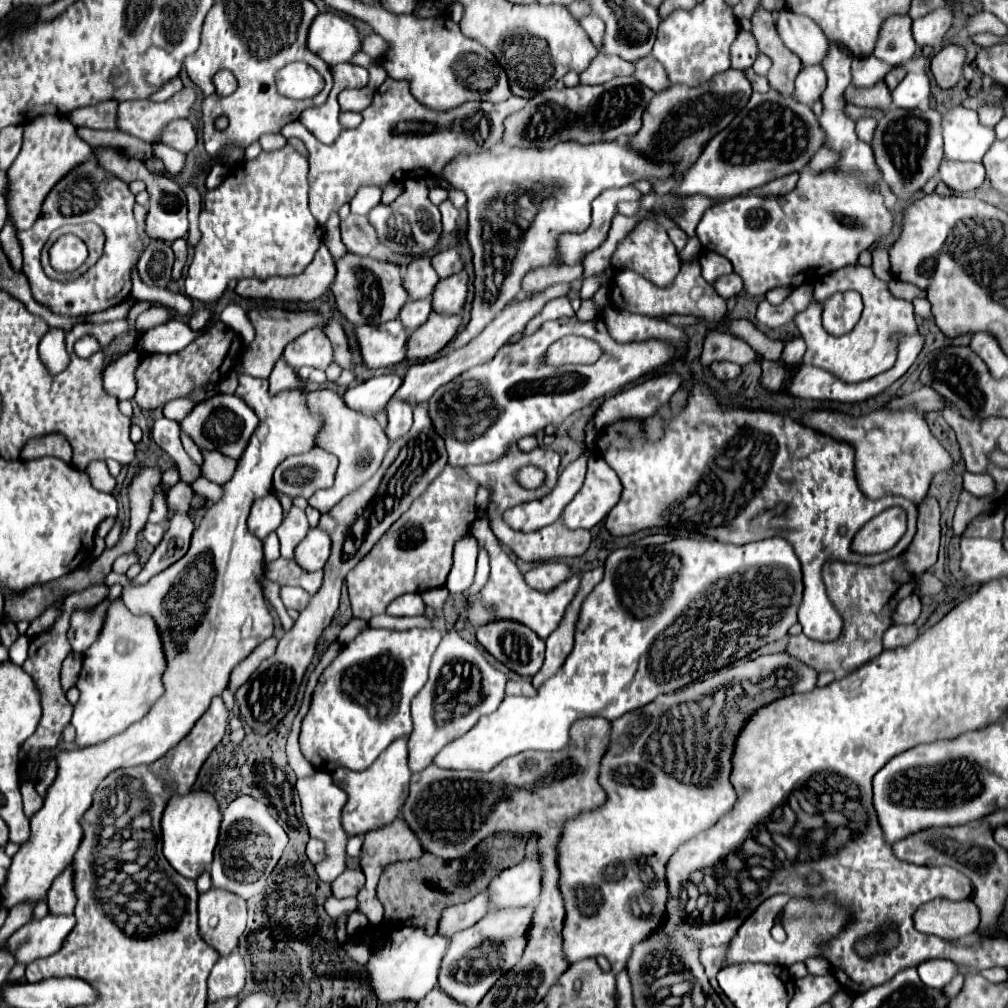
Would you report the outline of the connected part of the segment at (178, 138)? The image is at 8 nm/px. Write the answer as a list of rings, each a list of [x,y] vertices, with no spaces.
[[[186,118],[172,120],[172,122],[168,122],[168,126],[164,126],[162,136],[160,136],[158,142],[164,144],[164,146],[174,148],[178,152],[188,154],[196,146],[196,132]]]

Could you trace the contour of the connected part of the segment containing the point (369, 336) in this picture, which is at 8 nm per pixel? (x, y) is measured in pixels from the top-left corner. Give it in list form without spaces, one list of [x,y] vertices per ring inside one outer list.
[[[400,320],[384,322],[380,326],[356,326],[354,328],[362,364],[366,368],[386,368],[404,360],[408,334]]]

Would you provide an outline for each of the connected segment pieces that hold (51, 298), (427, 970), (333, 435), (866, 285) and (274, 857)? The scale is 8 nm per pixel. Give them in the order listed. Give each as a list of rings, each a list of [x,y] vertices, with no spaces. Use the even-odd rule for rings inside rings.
[[[94,154],[92,160],[86,160],[84,164],[76,166],[70,170],[46,196],[40,216],[32,224],[32,228],[18,232],[22,256],[24,256],[24,274],[30,282],[32,296],[38,304],[46,306],[54,314],[60,316],[82,316],[82,314],[92,314],[106,310],[120,300],[130,296],[132,288],[132,270],[142,256],[146,244],[138,238],[136,230],[136,220],[132,214],[134,206],[134,194],[130,192],[128,184],[108,170],[104,170]],[[84,222],[94,222],[104,230],[106,241],[103,248],[103,255],[98,262],[80,277],[66,282],[60,282],[48,278],[42,270],[40,261],[41,251],[48,236],[58,228],[68,224],[84,224]]]
[[[394,928],[386,934],[384,948],[380,948],[366,966],[366,980],[370,992],[382,1004],[394,1004],[398,1000],[418,1002],[432,988],[436,988],[436,974],[440,972],[440,958],[444,958],[444,950],[448,948],[448,938],[434,934],[426,936],[422,928]]]
[[[316,390],[308,394],[308,404],[312,410],[320,412],[326,418],[324,428],[318,434],[318,446],[332,452],[338,458],[338,470],[334,476],[334,486],[326,488],[326,490],[318,490],[308,498],[308,504],[312,508],[316,508],[318,512],[328,512],[334,504],[338,504],[344,496],[352,494],[354,490],[358,490],[364,482],[368,482],[380,468],[384,454],[390,448],[390,442],[384,434],[384,428],[374,420],[368,418],[364,414],[358,414],[354,410],[350,410],[344,400],[332,392],[332,390]]]
[[[846,266],[842,270],[836,270],[828,276],[824,276],[816,286],[814,286],[814,296],[816,300],[824,300],[836,292],[844,290],[856,290],[862,296],[864,302],[864,312],[860,322],[854,326],[852,332],[842,334],[842,336],[832,336],[822,328],[822,306],[814,302],[808,306],[808,310],[800,312],[794,322],[808,346],[804,354],[804,364],[812,364],[816,368],[822,368],[842,382],[862,382],[868,380],[880,372],[886,372],[894,362],[896,362],[896,338],[898,334],[912,334],[916,330],[914,322],[914,310],[912,302],[898,300],[888,292],[886,282],[878,280],[872,272],[872,268],[866,266]]]
[[[240,796],[228,804],[224,810],[224,820],[220,828],[218,846],[214,850],[212,862],[212,886],[238,894],[248,900],[260,890],[266,890],[266,878],[274,870],[280,860],[284,848],[288,844],[288,836],[284,828],[276,822],[276,818],[268,812],[268,806],[250,796]]]

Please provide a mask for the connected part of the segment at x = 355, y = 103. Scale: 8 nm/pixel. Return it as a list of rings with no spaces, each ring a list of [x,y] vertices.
[[[368,86],[356,88],[356,90],[344,90],[344,92],[338,94],[340,110],[362,112],[370,102],[372,102],[372,90]]]

